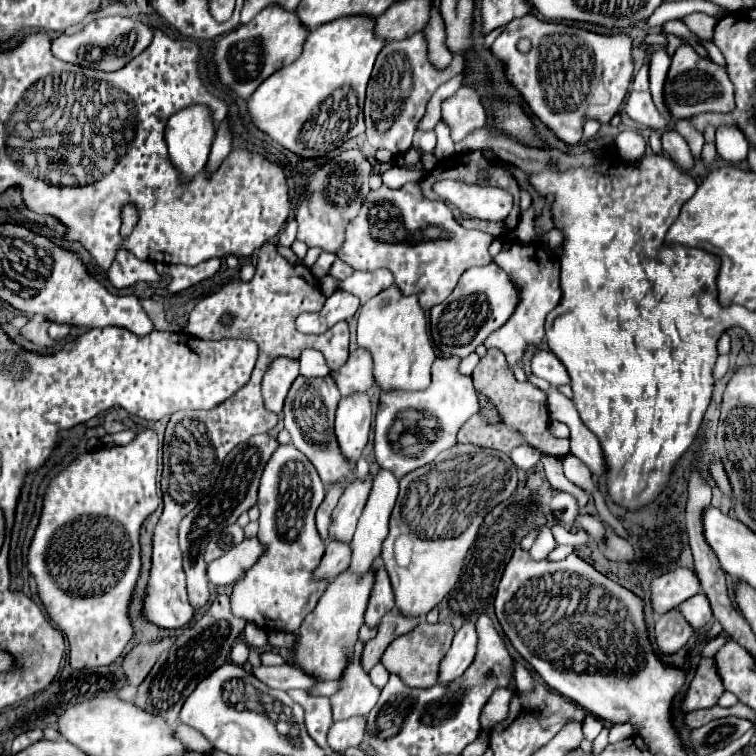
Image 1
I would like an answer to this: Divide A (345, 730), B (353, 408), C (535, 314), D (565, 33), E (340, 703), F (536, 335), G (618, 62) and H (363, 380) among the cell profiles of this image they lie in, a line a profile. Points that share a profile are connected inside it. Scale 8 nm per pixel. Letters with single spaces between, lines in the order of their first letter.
A
B
C F
D G
E
H

